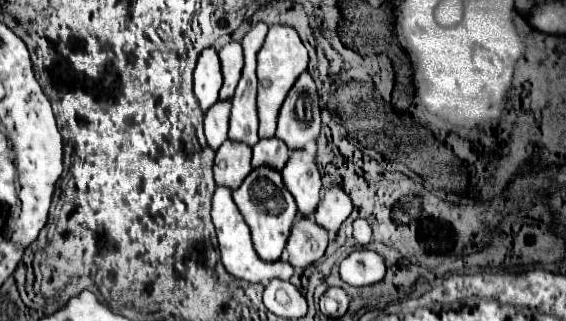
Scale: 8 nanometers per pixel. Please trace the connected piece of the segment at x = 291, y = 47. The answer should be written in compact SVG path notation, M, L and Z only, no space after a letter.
M271 26L265 38L263 48L257 54L257 78L259 78L259 94L257 94L257 112L259 112L259 138L271 138L275 134L279 108L295 84L295 80L307 70L309 56L303 46L299 34L289 26Z

